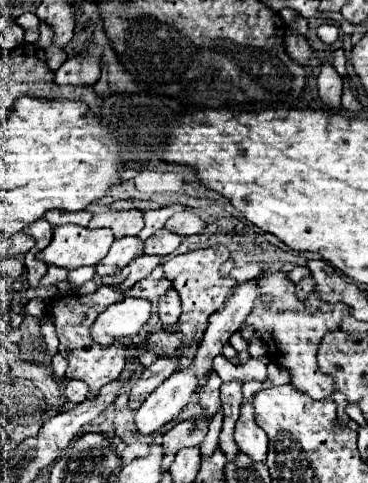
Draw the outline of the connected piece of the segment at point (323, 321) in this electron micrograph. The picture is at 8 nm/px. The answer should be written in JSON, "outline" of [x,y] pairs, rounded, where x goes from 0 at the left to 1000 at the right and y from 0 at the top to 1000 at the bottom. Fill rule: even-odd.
{"outline":[[[715,565],[715,573],[698,578],[698,619],[693,636],[666,660],[660,677],[682,673],[693,681],[693,694],[720,710],[726,735],[742,752],[758,752],[791,772],[796,797],[813,810],[829,810],[845,826],[883,826],[910,807],[910,789],[899,776],[861,768],[861,710],[878,702],[889,685],[916,685],[927,665],[938,656],[954,656],[954,636],[938,627],[889,627],[872,623],[867,602],[851,598],[823,623],[807,615],[807,586],[785,578],[780,565]],[[731,611],[736,627],[715,627],[715,615]]]}

